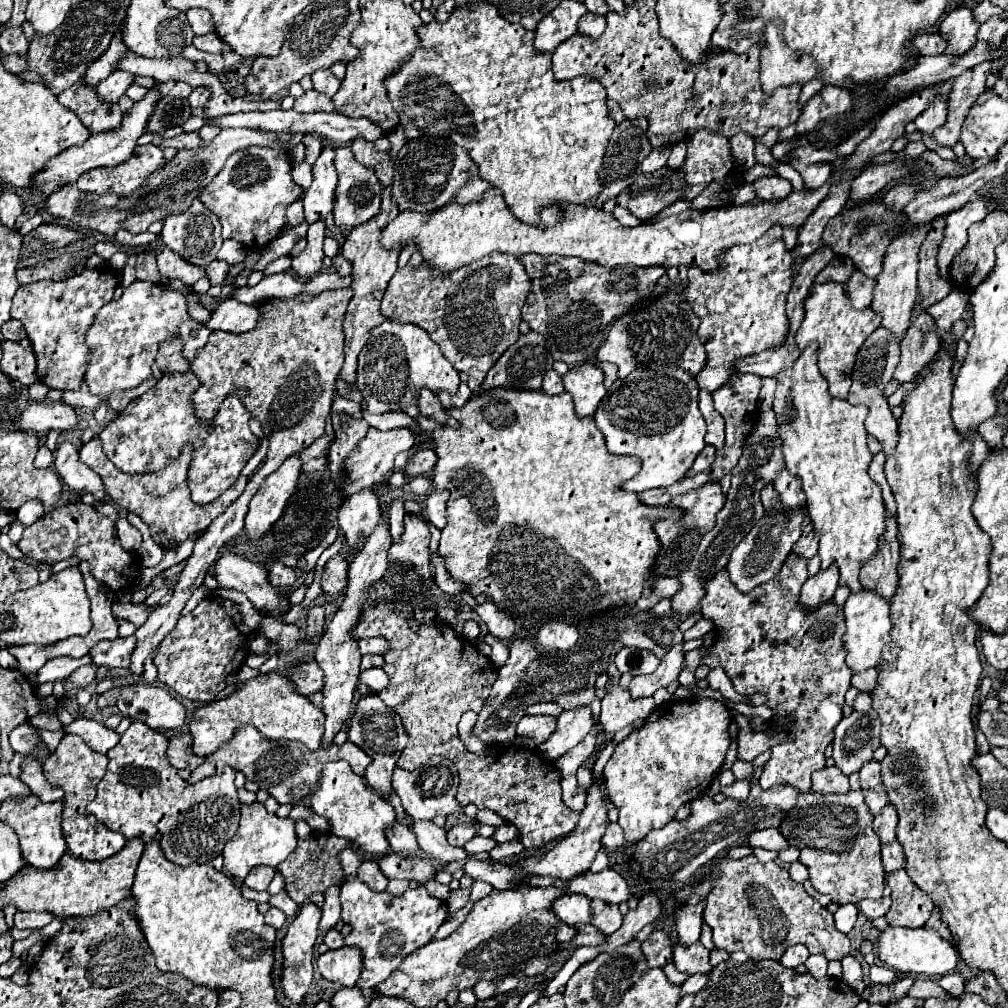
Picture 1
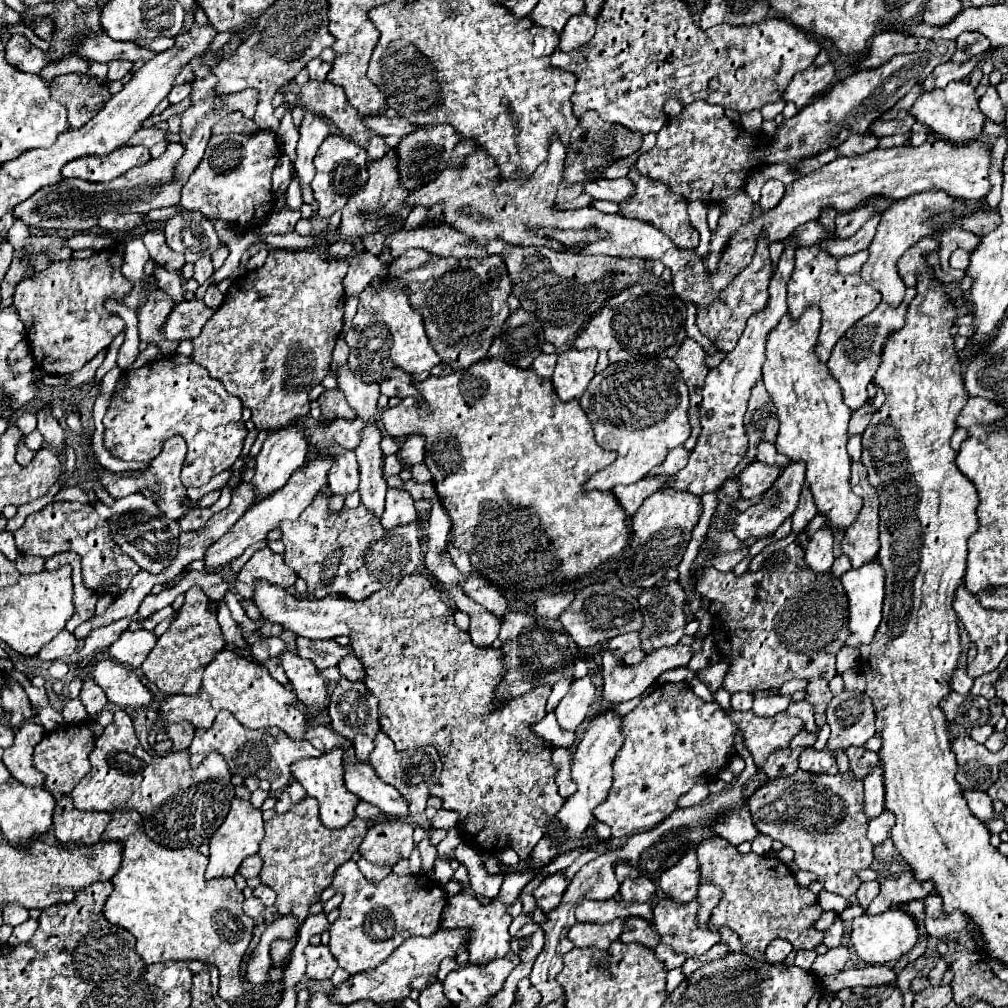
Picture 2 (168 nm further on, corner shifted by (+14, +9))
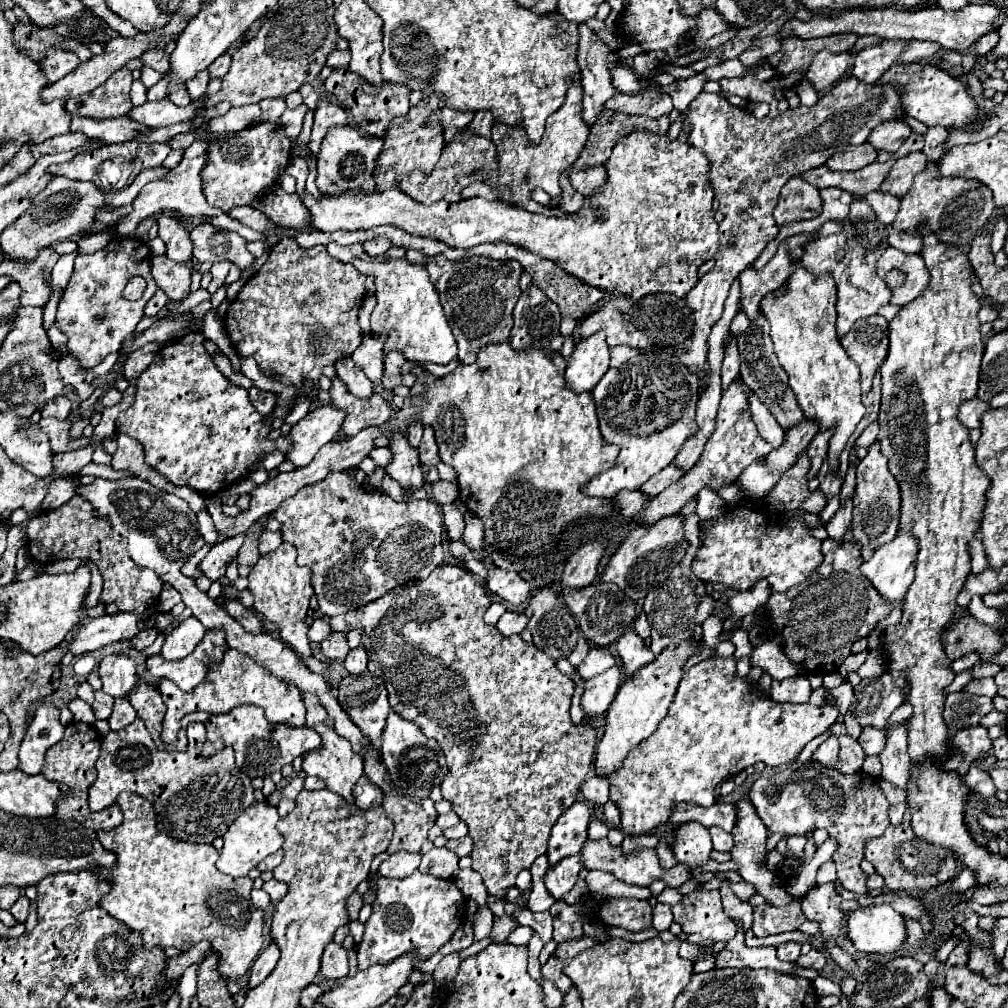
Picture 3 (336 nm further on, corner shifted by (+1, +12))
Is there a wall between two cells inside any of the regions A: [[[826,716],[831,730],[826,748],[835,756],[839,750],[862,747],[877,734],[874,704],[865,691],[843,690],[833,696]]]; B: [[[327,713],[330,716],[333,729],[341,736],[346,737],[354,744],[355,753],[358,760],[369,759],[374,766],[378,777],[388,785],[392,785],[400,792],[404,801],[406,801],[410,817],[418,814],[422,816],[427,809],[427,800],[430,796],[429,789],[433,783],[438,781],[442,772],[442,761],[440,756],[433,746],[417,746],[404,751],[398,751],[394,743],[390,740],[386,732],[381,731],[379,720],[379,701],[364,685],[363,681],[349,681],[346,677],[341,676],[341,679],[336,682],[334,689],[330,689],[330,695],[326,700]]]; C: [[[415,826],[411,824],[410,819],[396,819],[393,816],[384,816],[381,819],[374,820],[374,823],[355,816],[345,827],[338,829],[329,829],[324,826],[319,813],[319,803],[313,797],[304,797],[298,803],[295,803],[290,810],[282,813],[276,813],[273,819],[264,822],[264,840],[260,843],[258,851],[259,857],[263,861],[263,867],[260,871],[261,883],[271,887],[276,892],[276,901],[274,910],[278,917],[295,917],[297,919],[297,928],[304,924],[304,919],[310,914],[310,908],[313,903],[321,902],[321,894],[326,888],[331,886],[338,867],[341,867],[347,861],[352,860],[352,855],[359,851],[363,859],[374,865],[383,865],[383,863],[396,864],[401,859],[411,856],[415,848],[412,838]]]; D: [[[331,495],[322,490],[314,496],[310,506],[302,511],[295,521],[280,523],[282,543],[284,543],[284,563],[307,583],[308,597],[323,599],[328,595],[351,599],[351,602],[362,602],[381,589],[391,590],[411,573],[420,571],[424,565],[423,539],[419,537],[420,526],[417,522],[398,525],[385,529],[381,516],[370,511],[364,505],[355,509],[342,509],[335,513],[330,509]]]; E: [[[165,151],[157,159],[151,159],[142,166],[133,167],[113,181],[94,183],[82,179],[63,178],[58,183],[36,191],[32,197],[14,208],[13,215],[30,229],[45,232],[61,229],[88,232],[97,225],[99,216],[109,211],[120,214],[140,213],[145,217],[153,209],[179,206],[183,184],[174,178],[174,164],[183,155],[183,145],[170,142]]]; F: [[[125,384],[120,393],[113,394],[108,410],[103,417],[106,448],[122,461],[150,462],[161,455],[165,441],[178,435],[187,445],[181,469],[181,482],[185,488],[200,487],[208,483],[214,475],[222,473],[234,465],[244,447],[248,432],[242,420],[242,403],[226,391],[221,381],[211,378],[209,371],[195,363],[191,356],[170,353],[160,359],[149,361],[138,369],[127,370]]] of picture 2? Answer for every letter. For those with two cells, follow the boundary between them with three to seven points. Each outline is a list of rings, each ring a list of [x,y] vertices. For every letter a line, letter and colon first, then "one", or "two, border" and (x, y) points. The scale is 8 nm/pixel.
A: one
B: two, border (380, 729), (373, 738), (373, 748), (368, 755), (369, 758)
C: two, border (371, 824), (359, 844), (359, 850)
D: one
E: one
F: one

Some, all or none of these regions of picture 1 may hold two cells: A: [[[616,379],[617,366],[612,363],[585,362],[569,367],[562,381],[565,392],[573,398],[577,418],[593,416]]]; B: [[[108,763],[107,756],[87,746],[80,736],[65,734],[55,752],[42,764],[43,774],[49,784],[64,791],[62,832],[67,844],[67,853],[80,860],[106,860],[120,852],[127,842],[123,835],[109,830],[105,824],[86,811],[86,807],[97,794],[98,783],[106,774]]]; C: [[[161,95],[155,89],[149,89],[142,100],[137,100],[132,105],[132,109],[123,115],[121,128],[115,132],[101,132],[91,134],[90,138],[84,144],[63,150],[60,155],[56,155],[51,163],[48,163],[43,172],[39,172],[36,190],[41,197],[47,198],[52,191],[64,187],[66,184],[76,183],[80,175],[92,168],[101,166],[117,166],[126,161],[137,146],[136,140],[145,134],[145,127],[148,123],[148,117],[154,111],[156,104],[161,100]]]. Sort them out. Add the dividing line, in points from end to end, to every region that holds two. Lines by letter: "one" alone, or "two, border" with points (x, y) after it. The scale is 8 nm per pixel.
A: two, border (595, 364), (604, 374), (602, 382), (606, 389)
B: one
C: one

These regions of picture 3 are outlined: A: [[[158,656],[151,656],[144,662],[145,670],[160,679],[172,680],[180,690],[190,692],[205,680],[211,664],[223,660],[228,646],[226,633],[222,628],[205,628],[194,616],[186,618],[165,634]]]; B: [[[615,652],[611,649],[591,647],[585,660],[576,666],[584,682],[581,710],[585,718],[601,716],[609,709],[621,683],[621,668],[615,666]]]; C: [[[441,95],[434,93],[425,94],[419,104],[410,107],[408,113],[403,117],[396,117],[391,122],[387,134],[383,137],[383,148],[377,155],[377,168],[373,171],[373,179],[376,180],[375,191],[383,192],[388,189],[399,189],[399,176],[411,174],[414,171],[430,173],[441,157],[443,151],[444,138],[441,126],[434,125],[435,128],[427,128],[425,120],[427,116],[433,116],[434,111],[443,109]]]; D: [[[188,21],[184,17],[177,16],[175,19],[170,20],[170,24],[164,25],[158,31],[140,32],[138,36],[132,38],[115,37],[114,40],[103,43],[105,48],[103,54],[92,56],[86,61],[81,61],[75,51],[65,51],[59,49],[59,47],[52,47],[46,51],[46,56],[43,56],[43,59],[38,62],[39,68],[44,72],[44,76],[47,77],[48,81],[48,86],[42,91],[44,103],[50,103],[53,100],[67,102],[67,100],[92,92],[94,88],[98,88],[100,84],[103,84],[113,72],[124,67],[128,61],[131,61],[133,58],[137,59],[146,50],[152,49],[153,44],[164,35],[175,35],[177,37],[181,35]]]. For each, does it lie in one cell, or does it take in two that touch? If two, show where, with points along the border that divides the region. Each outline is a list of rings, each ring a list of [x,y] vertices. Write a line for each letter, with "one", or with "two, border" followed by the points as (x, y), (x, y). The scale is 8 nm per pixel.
A: two, border (208, 629), (189, 654), (179, 659), (165, 659), (157, 656)
B: two, border (614, 666), (612, 665), (584, 681)
C: one
D: two, border (82, 61), (73, 70), (48, 83)

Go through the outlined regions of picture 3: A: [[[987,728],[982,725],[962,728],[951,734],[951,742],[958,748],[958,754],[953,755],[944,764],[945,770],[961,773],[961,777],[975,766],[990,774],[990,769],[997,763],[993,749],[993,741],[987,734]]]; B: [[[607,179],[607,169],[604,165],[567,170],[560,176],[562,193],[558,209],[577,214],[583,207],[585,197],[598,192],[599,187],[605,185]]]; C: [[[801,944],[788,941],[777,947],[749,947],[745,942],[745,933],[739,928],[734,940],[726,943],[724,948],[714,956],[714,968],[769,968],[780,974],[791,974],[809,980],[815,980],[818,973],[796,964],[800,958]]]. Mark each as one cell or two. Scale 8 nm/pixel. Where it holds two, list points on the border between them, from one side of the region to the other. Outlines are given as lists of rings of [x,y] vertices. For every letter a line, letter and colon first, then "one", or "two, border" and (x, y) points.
A: one
B: two, border (567, 172), (571, 186), (585, 196)
C: two, border (776, 947), (776, 956), (780, 960), (795, 963)

